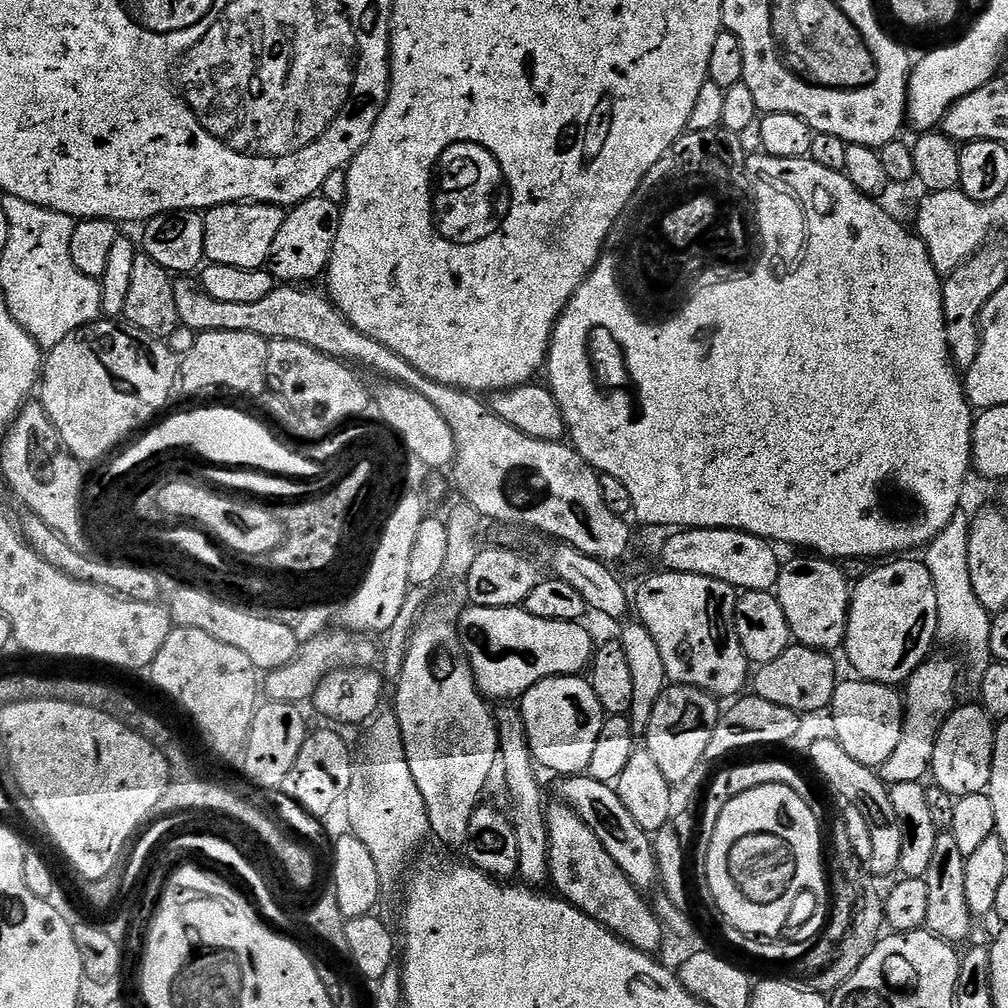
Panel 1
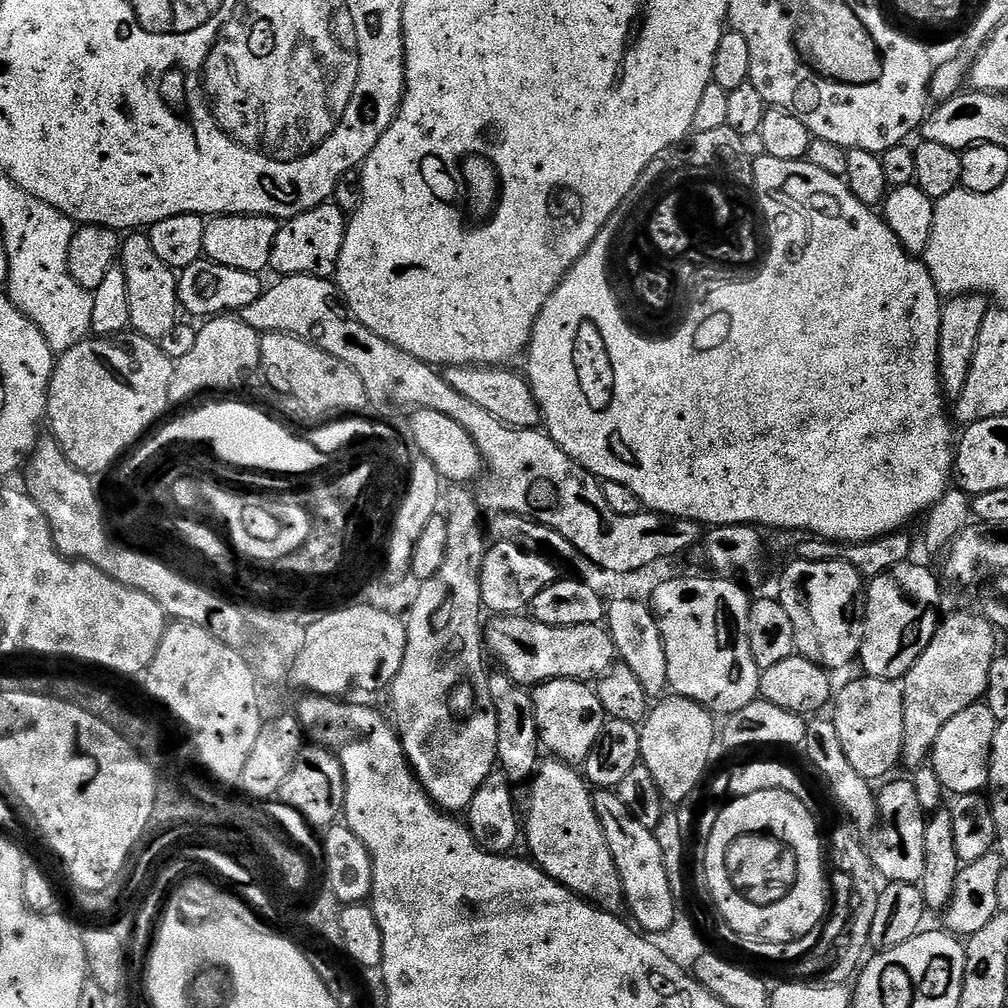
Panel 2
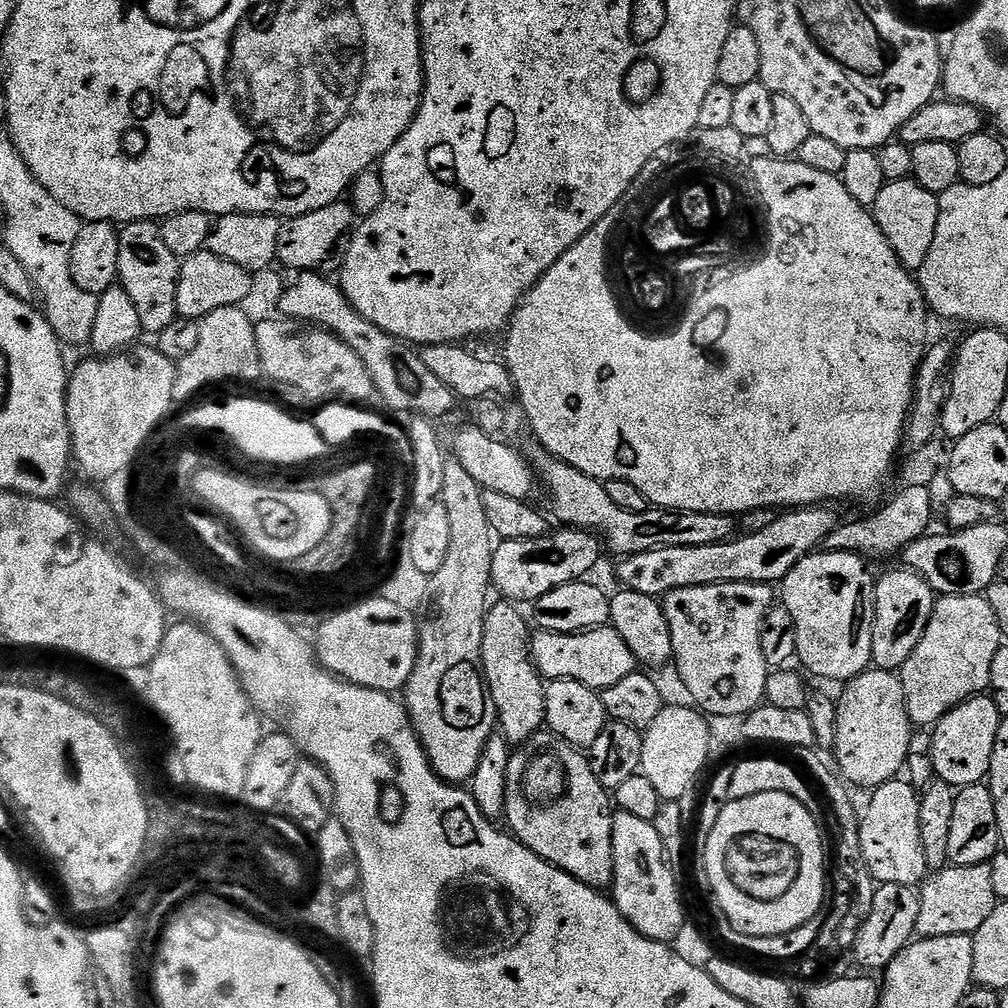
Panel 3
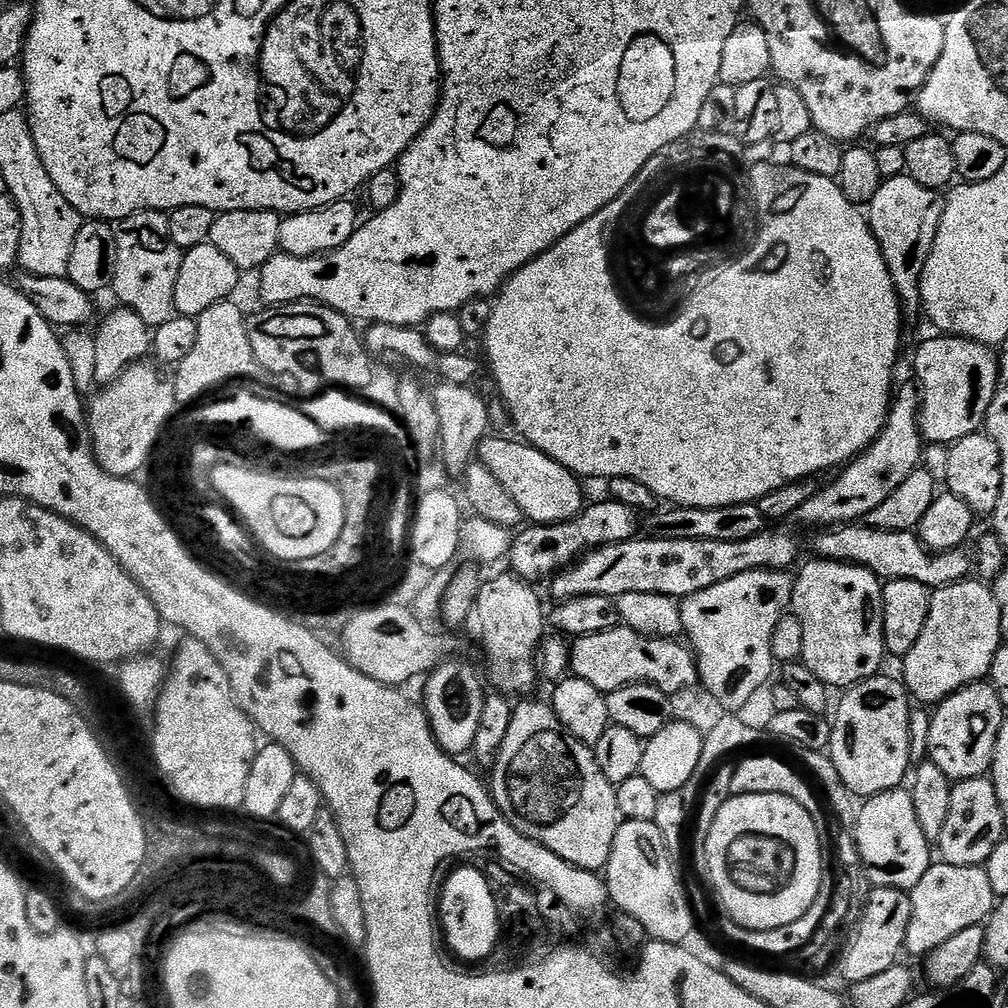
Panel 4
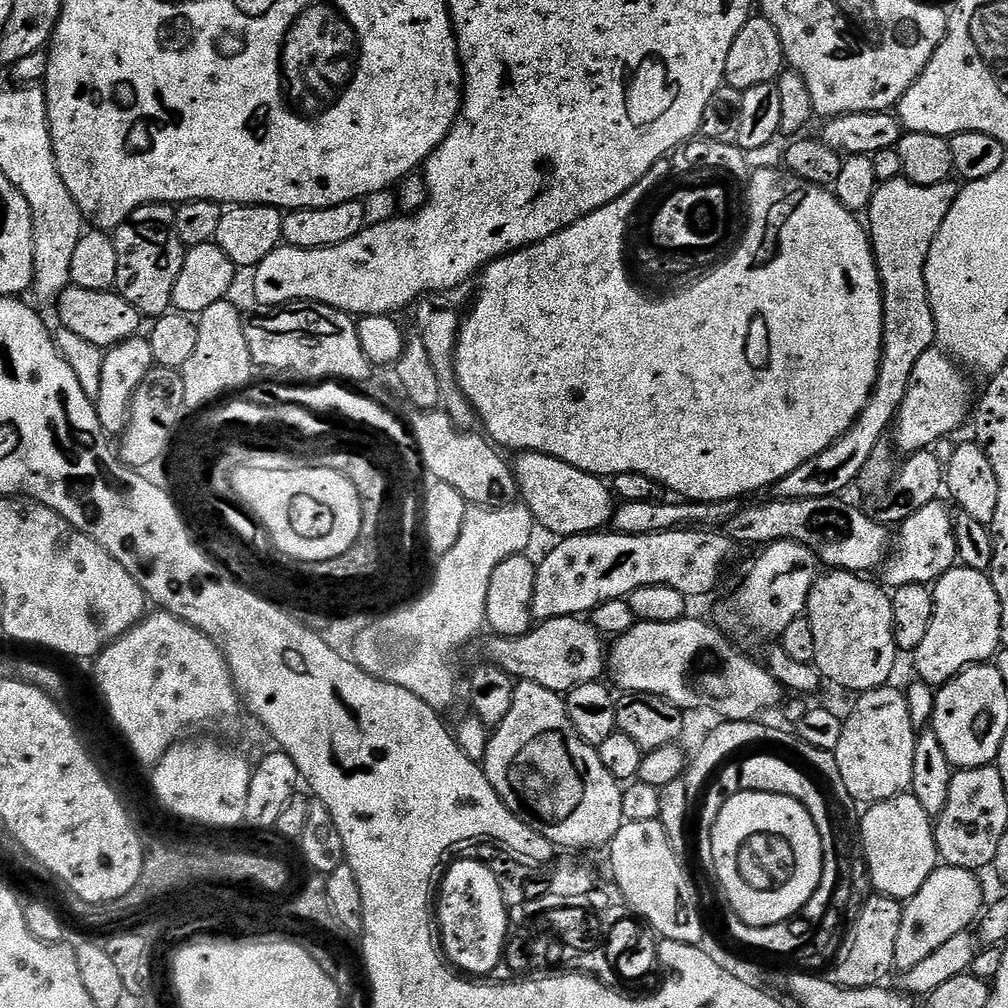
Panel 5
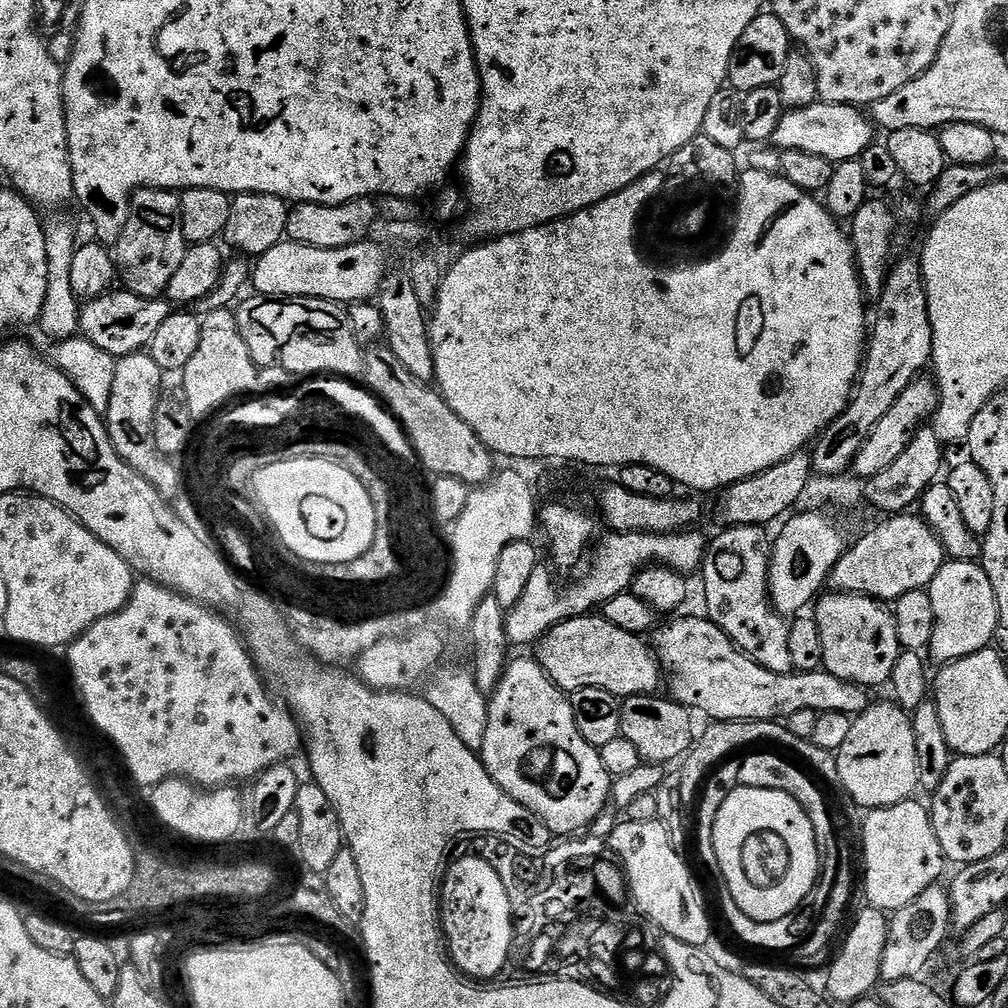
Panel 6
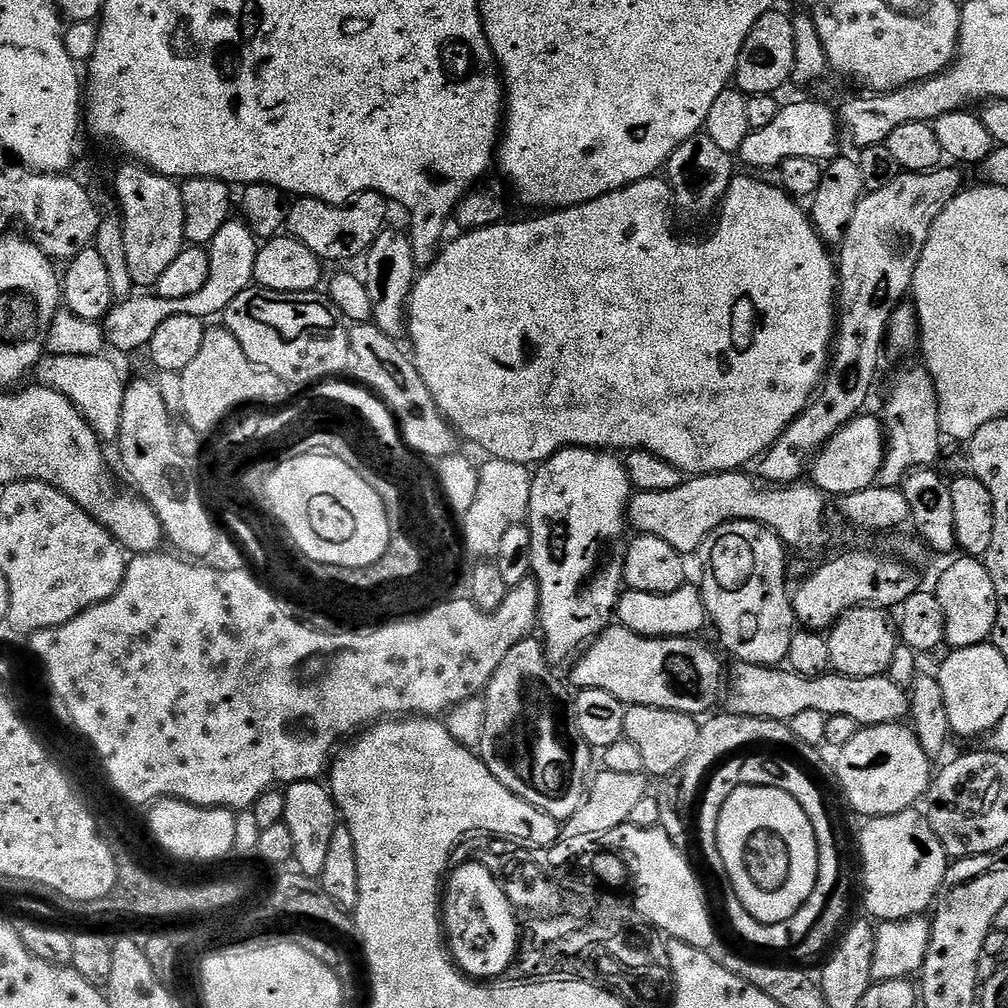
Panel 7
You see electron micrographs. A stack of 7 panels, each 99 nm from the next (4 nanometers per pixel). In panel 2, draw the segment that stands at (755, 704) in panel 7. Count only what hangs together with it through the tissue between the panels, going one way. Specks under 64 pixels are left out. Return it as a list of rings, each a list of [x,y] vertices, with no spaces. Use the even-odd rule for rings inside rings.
[[[524,614],[491,617],[492,621],[483,625],[484,646],[496,660],[500,660],[499,667],[507,672],[511,680],[525,686],[543,684],[546,680],[583,680],[595,682],[611,670],[617,663],[616,647],[612,641],[612,634],[607,627],[600,624],[583,624],[582,626],[546,626],[542,622],[533,620]]]

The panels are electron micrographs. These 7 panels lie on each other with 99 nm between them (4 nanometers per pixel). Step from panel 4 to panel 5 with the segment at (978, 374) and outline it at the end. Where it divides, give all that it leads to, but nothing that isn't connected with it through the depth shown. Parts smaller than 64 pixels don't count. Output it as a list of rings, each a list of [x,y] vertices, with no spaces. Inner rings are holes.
[[[933,346],[926,350],[926,354],[922,354],[922,358],[918,358],[914,374],[910,374],[906,398],[894,421],[894,448],[897,453],[911,454],[931,449],[936,446],[932,444],[946,439],[951,432],[956,432],[963,426],[964,411],[967,410],[968,399],[972,396],[964,375],[965,369],[939,347]]]

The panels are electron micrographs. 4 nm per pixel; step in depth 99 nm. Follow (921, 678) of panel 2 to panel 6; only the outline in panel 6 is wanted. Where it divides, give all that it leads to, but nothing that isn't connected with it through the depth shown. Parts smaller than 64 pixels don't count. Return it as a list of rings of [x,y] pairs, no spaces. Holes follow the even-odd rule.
[[[945,561],[928,591],[935,612],[934,634],[931,635],[928,654],[931,654],[938,664],[968,657],[993,643],[1000,611],[990,578],[979,563]]]

